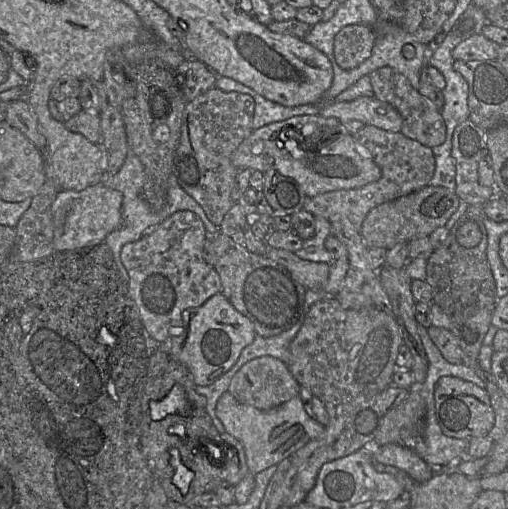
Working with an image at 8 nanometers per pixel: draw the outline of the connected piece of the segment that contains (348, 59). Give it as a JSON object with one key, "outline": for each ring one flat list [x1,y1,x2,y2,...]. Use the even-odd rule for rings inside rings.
{"outline":[[353,24,343,27,334,38,334,58,344,70,358,67,372,53,376,35,365,25]]}

